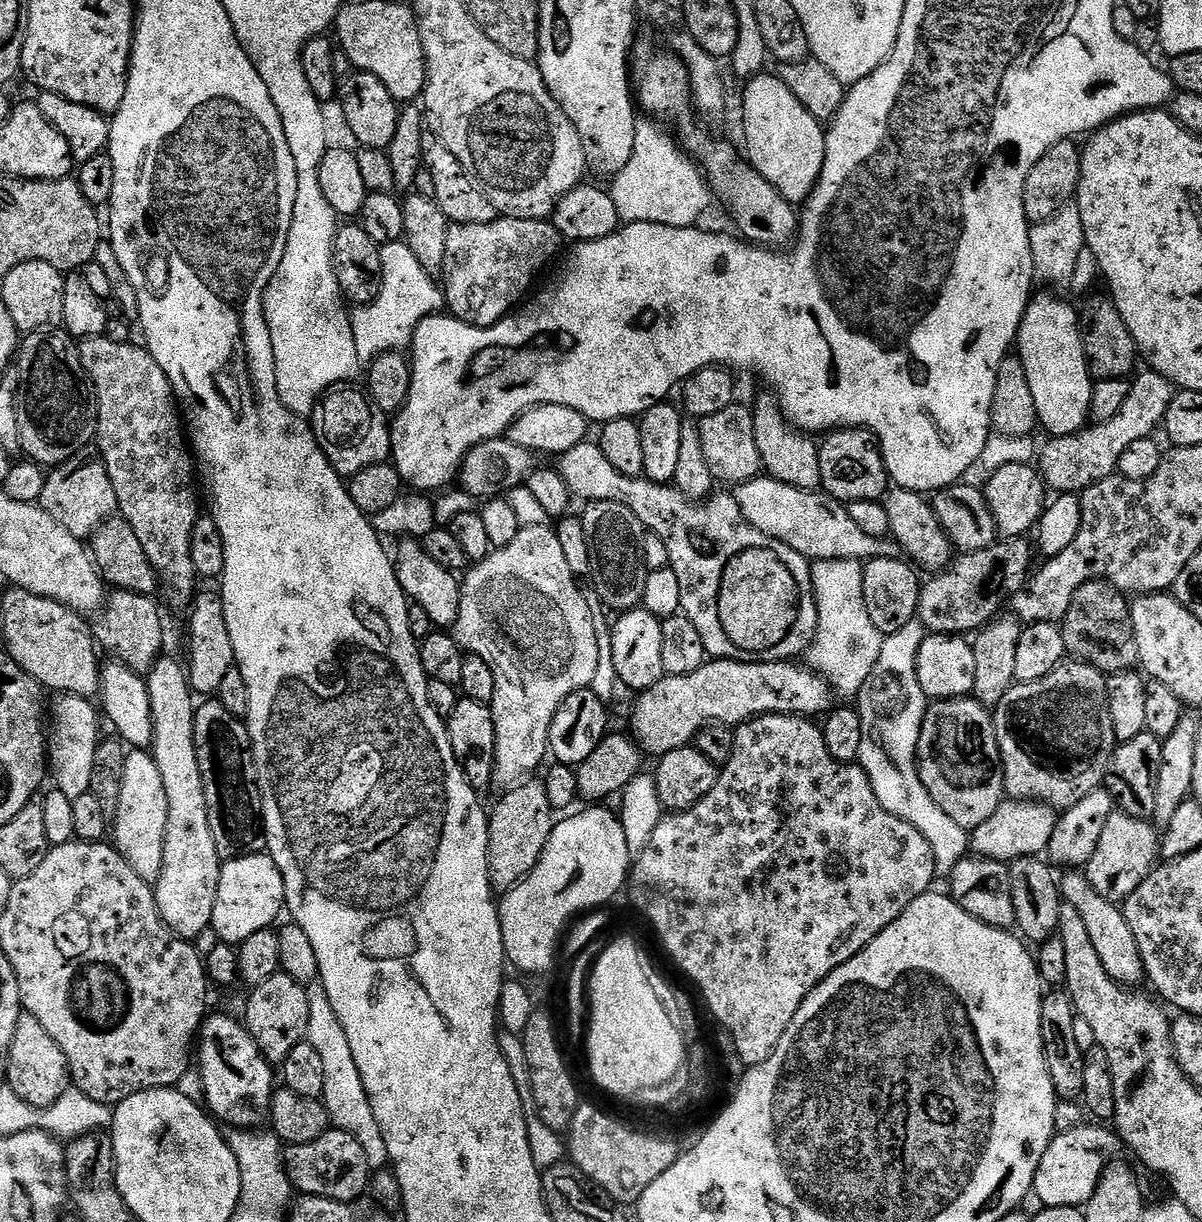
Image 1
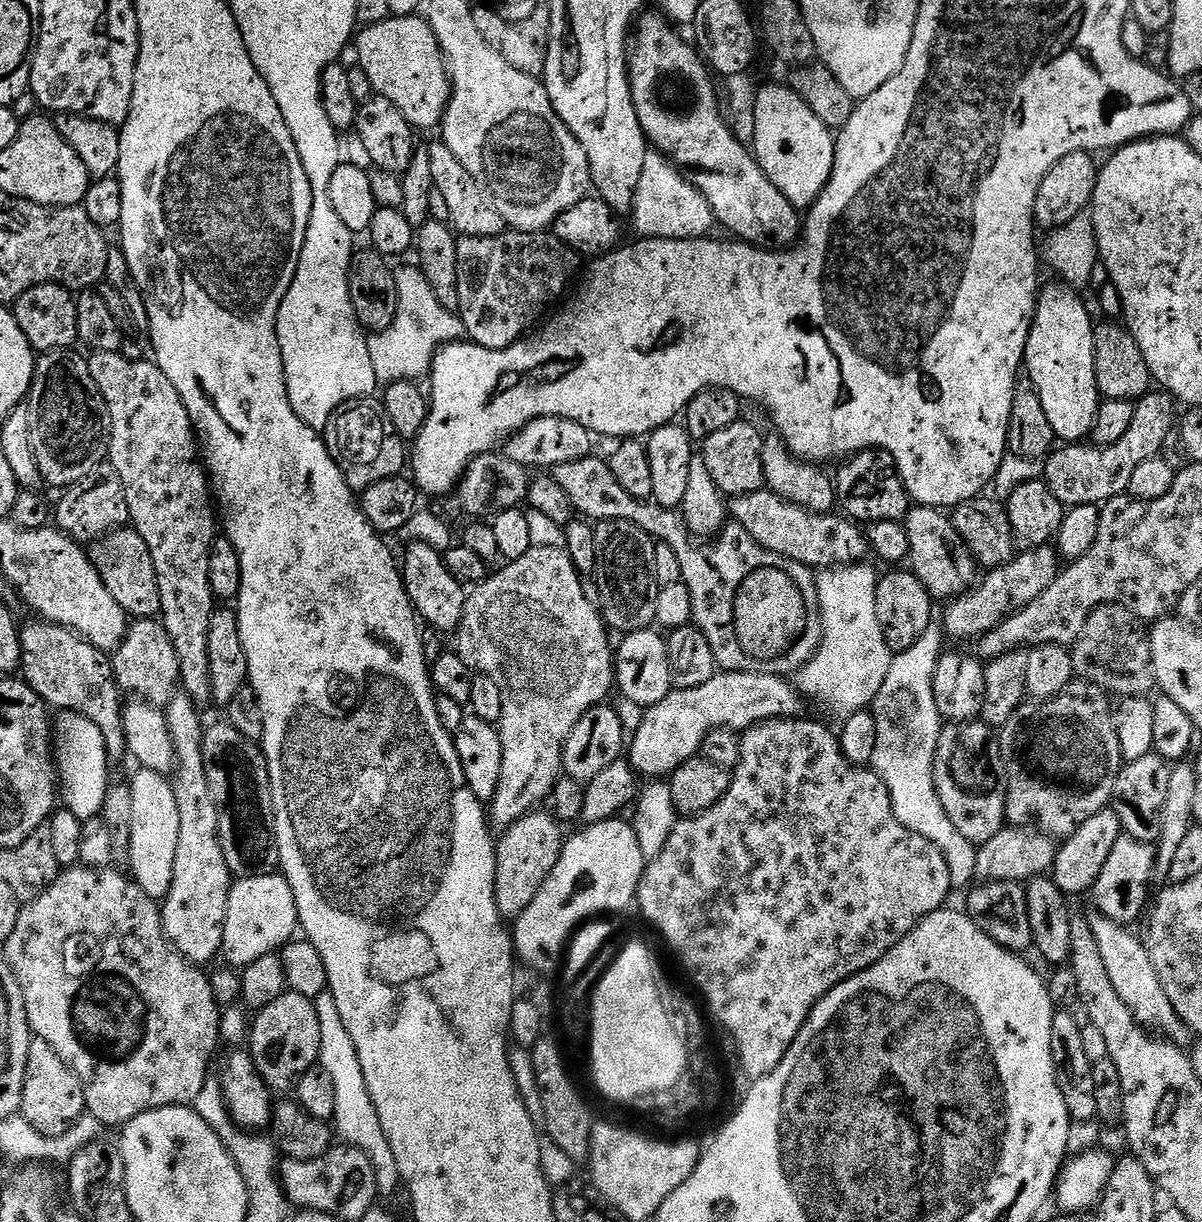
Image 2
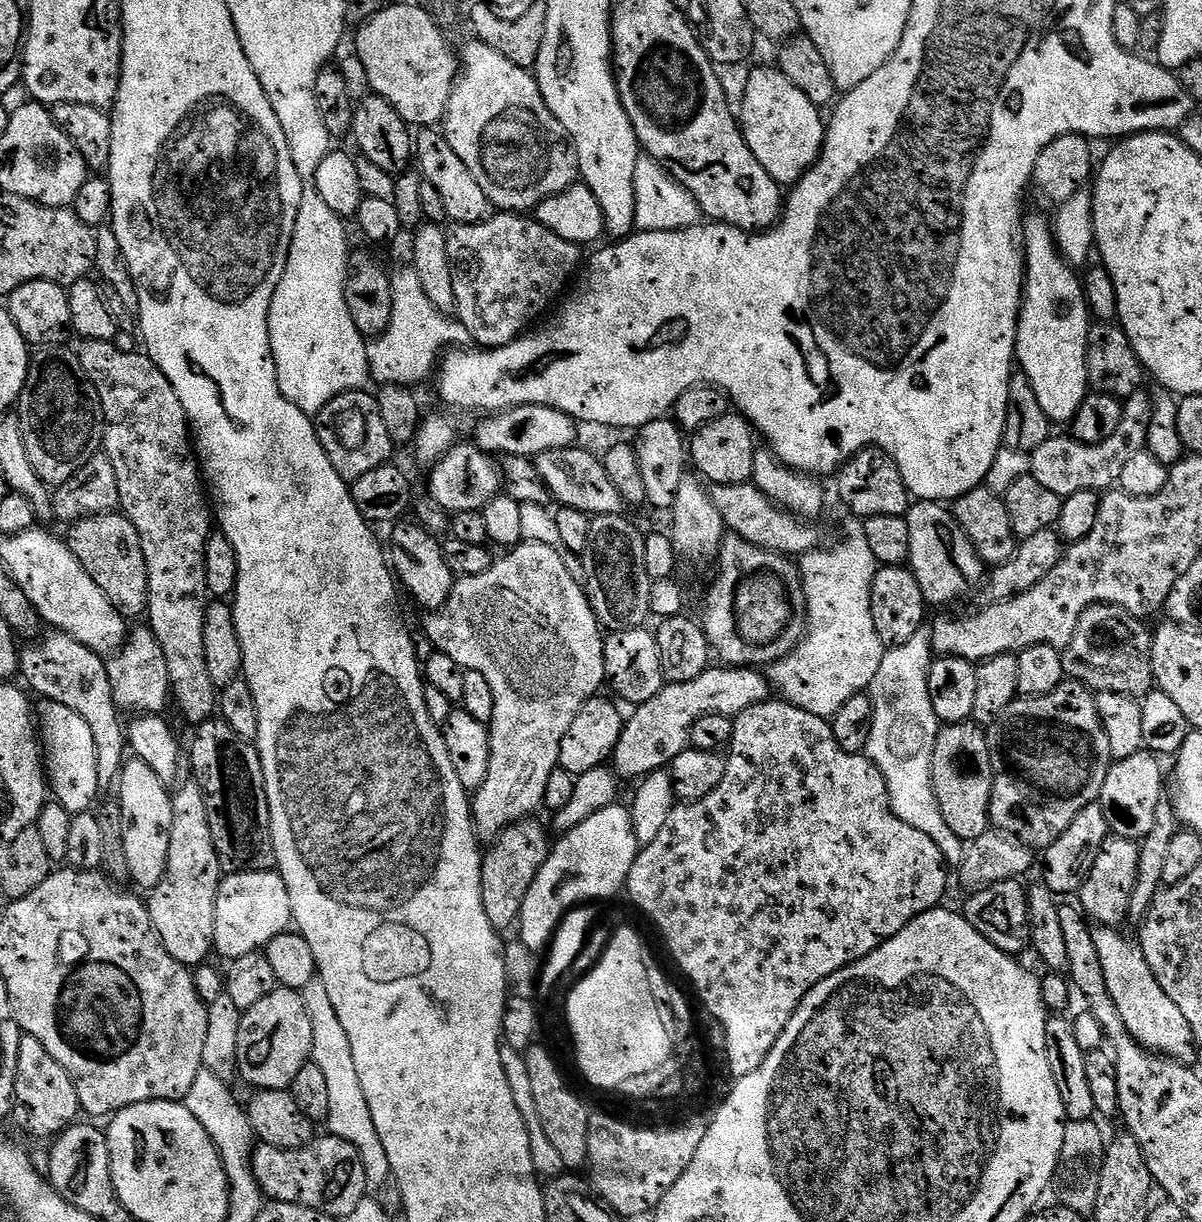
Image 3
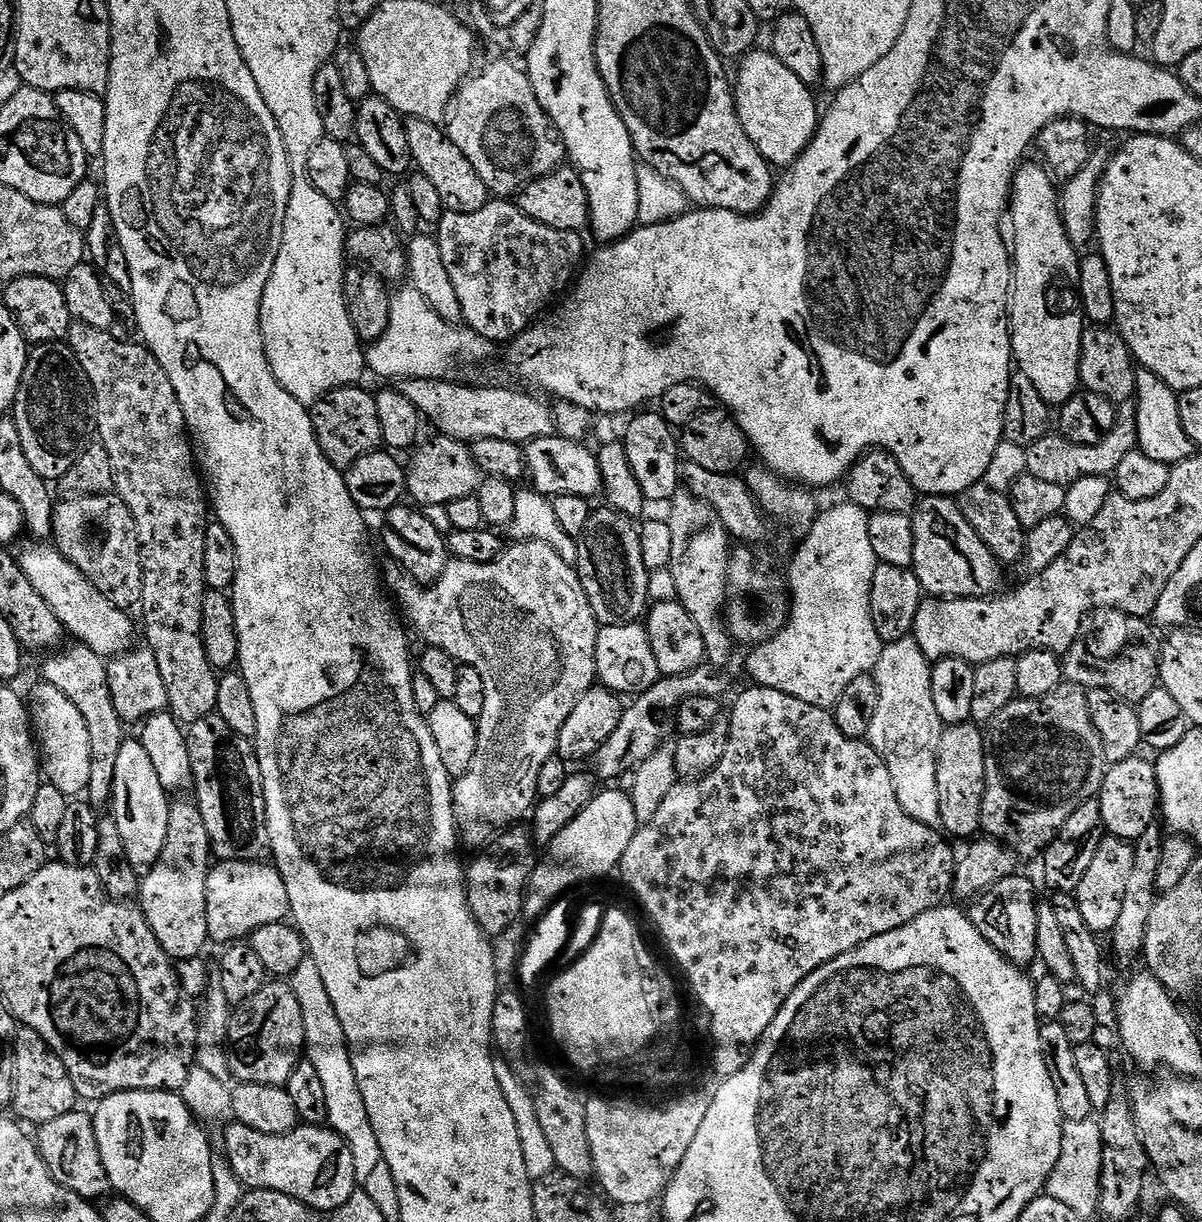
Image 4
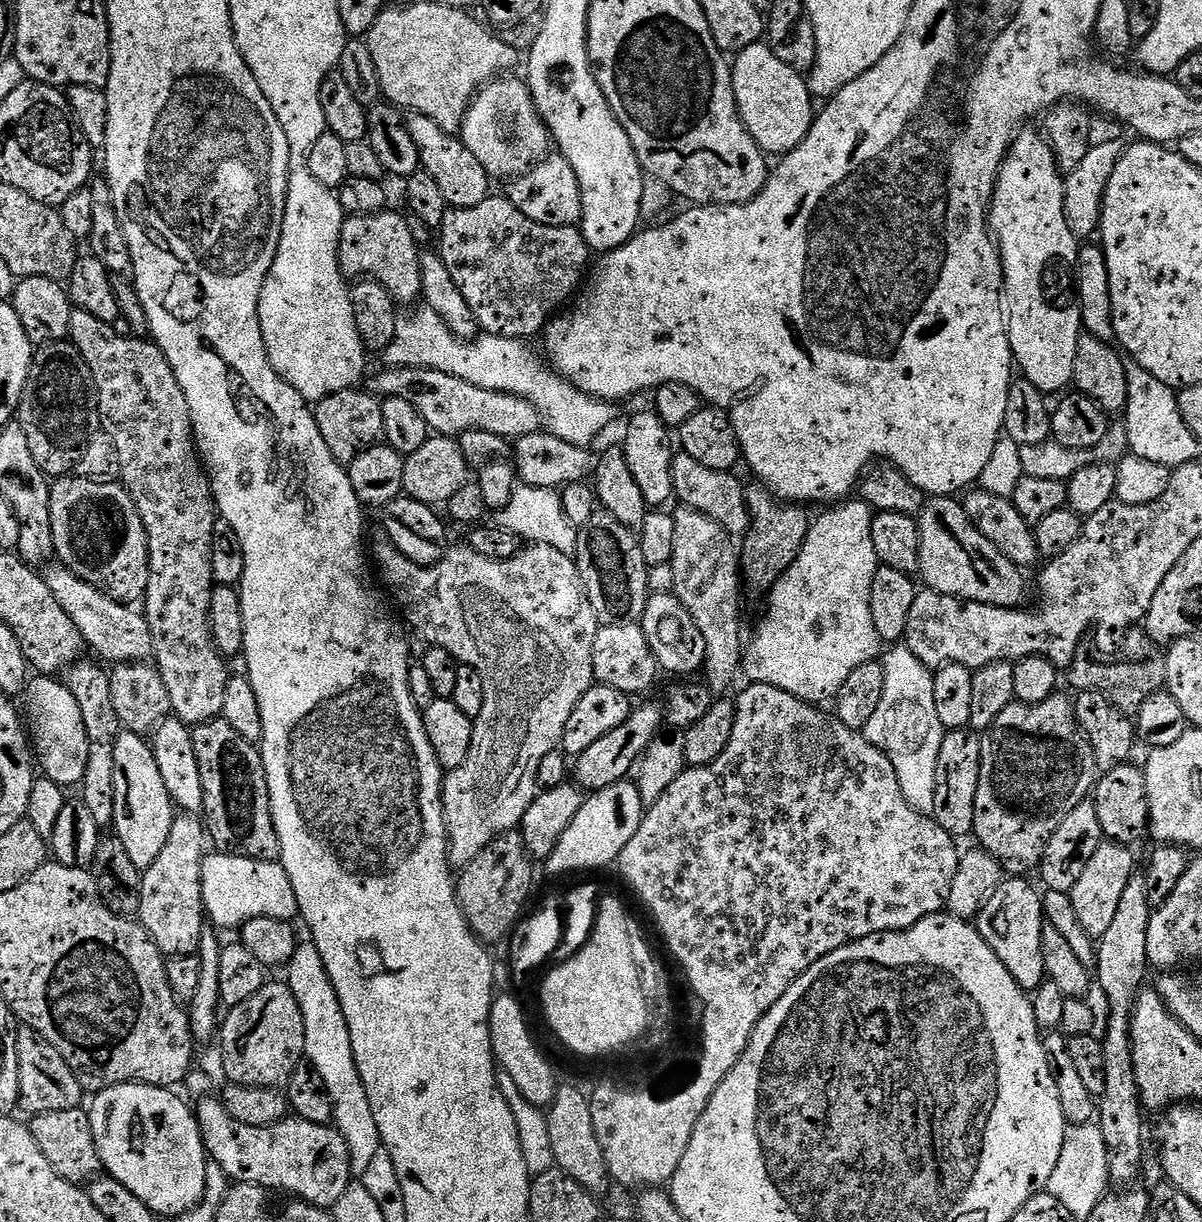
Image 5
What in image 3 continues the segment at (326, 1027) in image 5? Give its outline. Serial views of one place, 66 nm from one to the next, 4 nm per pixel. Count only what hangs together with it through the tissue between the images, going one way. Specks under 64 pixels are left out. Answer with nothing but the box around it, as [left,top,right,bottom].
[302,978,392,1185]

